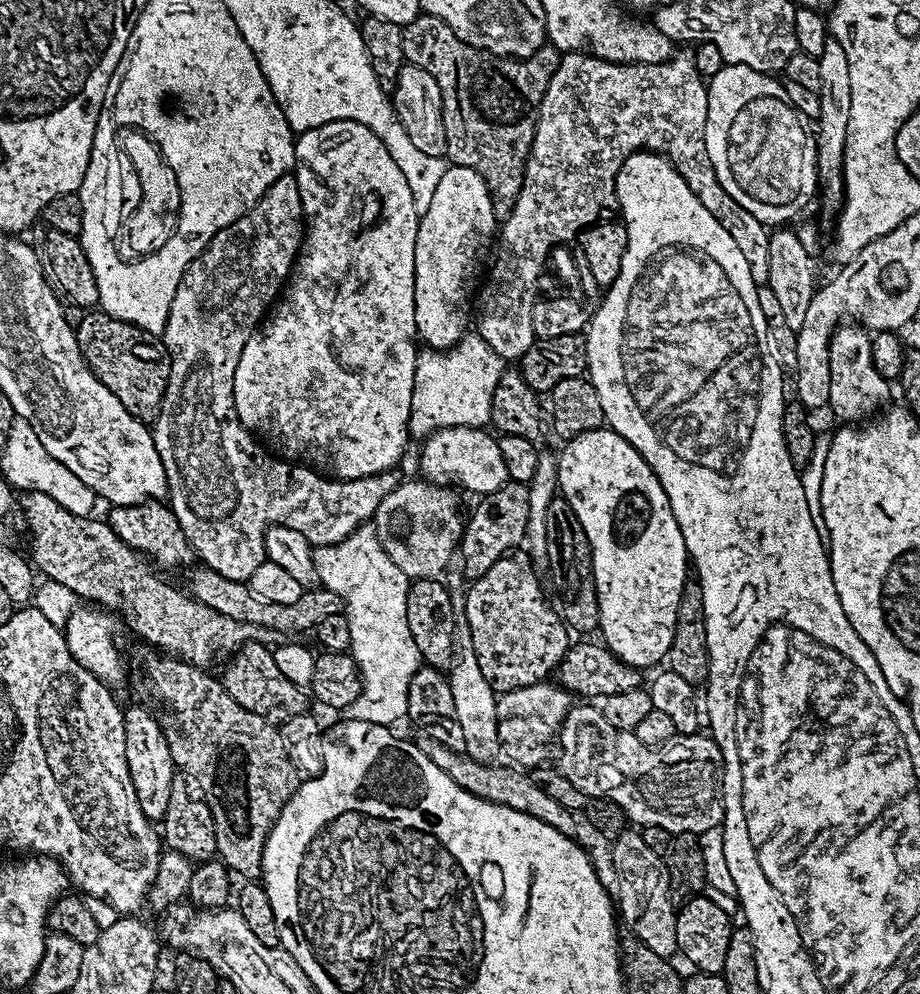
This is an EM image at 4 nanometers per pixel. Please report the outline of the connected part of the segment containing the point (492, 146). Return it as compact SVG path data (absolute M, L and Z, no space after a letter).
M431 14L416 16L411 22L403 25L403 29L402 50L404 51L405 61L414 66L418 66L422 70L426 70L430 74L434 74L434 82L438 82L438 86L442 90L442 114L444 115L446 142L448 143L448 150L446 153L447 159L451 161L452 164L466 166L470 170L482 174L482 178L490 190L490 198L492 199L494 214L496 215L497 221L502 222L506 218L510 218L510 214L514 210L514 202L518 202L518 194L524 185L526 162L528 161L528 157L532 155L532 143L534 142L534 134L536 133L536 119L540 117L540 103L546 94L546 86L550 82L550 78L558 66L561 53L551 46L545 46L535 52L534 55L527 56L525 60L513 60L507 56L495 56L489 52L482 51L480 48L470 46L466 42L462 42L462 38L458 38L458 34L454 34L454 30L450 30L450 26L446 26L446 22L442 22L437 16Z

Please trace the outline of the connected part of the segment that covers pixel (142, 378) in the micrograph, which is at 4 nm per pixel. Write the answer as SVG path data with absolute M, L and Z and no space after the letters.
M92 310L84 315L82 324L75 330L76 341L80 347L82 358L88 363L88 368L126 406L126 410L134 418L145 422L155 421L156 415L160 413L162 398L166 394L166 386L170 378L170 366L172 359L168 353L168 347L164 345L163 339L155 332L147 332L138 326L134 326L125 320L119 320L103 310Z

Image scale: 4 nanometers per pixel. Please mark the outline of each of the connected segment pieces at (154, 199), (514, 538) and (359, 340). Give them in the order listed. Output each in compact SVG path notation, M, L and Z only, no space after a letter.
M116 128L112 134L112 142L114 146L122 148L122 154L126 156L130 172L138 186L136 204L114 234L114 254L118 260L138 260L142 254L160 254L168 246L168 240L176 236L172 230L166 230L162 226L162 214L176 206L174 178L170 170L166 170L166 166L160 162L154 148L142 138L138 128Z
M503 484L498 490L485 492L479 497L472 517L467 517L464 535L460 537L458 564L464 567L465 581L482 578L498 558L519 549L524 542L526 522L530 519L530 490L527 484Z
M339 120L330 122L326 126L318 126L314 130L306 130L295 137L296 141L296 166L294 175L298 182L298 190L302 198L304 207L304 219L306 221L306 231L304 233L304 243L300 245L300 252L296 255L296 262L288 273L286 281L286 296L288 300L281 299L275 305L274 313L276 317L265 319L257 328L256 333L246 342L242 350L242 358L238 358L238 370L234 370L234 406L236 407L236 417L244 423L245 428L251 430L269 449L275 450L281 457L287 458L292 462L303 462L321 473L327 474L338 480L353 480L354 478L366 478L367 476L376 476L379 472L387 472L395 469L396 463L400 460L400 455L404 452L404 447L410 443L408 435L408 419L410 418L410 398L412 397L412 387L414 386L414 370L416 369L416 357L418 355L418 337L416 335L416 323L414 322L414 242L416 241L416 226L418 223L418 213L414 206L414 198L410 194L410 186L406 186L406 174L398 170L394 163L394 158L390 158L390 150L372 133L366 126L358 122L349 120Z

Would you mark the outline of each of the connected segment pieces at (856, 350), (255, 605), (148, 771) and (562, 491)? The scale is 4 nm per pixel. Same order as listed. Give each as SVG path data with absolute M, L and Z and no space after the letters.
M852 322L845 323L832 334L832 341L828 344L828 365L830 366L828 408L840 419L840 422L867 421L875 417L889 403L887 400L890 382L882 378L878 370L874 370L870 358L871 345L872 336L863 327Z
M207 566L199 567L191 569L193 572L190 595L195 600L200 600L202 606L210 606L210 610L218 610L218 614L226 614L226 618L234 618L234 622L242 622L250 626L266 626L270 630L278 630L285 634L311 633L318 626L318 622L330 618L330 614L344 612L346 608L344 597L334 594L326 586L305 590L302 598L298 598L298 602L266 602L258 598L258 594L250 591L245 581L231 580Z
M133 706L132 709L124 712L124 745L130 778L134 782L134 794L138 798L138 806L142 814L149 822L163 821L166 802L170 802L174 765L170 758L170 746L166 746L166 738L147 708Z
M595 428L574 436L563 447L556 456L556 483L559 495L570 502L574 514L578 514L578 522L582 522L582 530L586 530L590 542L600 611L599 635L604 635L603 643L622 662L647 670L668 655L674 638L678 602L690 572L690 557L678 518L674 518L670 498L666 490L662 490L662 482L658 482L654 470L626 438L611 428Z

